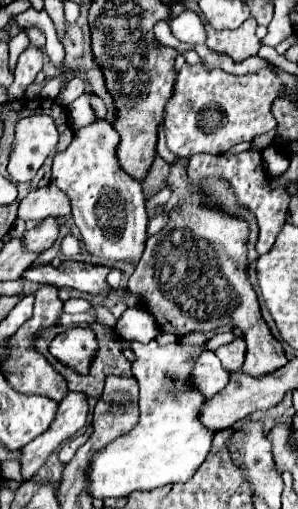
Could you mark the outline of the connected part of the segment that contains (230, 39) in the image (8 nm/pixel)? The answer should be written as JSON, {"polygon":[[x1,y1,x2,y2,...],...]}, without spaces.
{"polygon":[[248,18,238,30,216,32,206,23,206,46,212,52,230,56,234,62,242,62,250,56,256,56,260,50,260,40,256,38,256,20]]}

